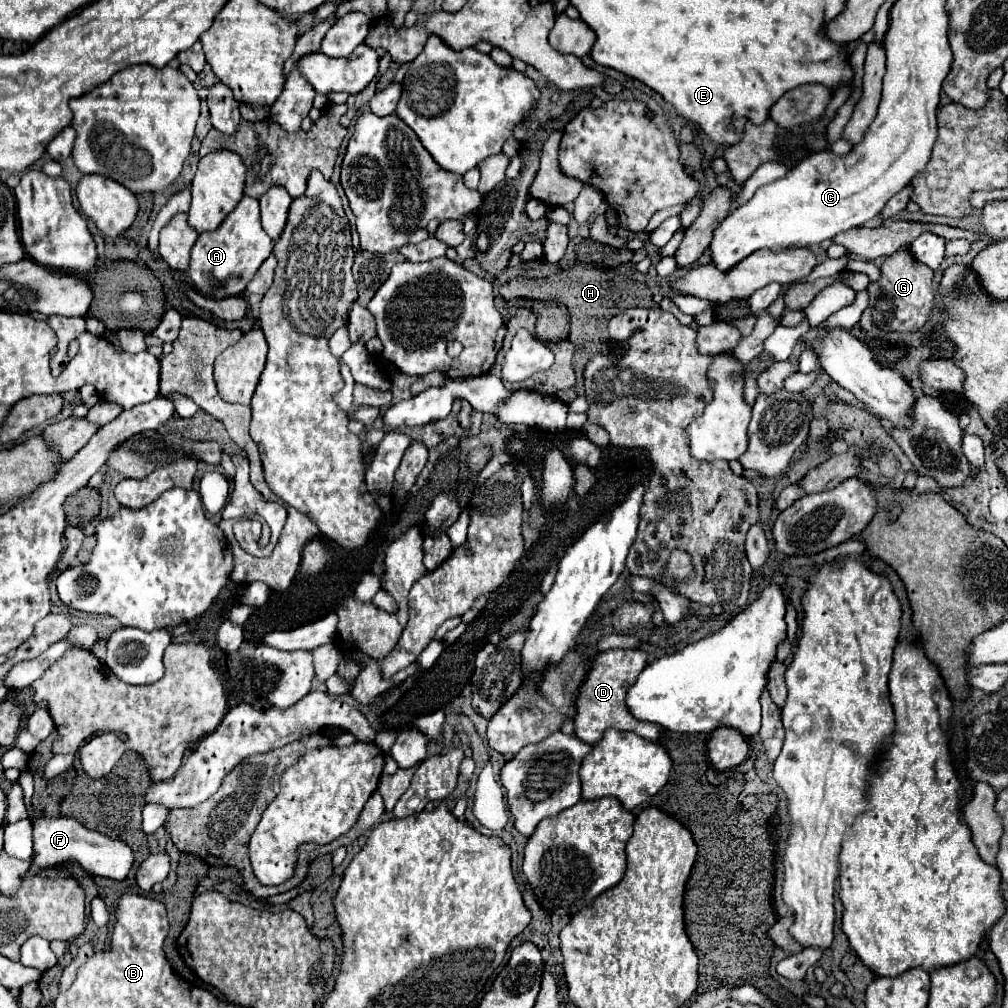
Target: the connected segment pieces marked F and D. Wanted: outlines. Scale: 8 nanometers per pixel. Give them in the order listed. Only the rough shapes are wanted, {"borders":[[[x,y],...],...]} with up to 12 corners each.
{"borders":[[[28,769],[18,779],[32,821],[34,863],[42,871],[76,861],[120,881],[134,855],[76,819],[46,817],[32,805]],[[642,649],[590,661],[574,733],[598,743],[604,729],[656,741],[660,729],[624,713],[624,693],[646,665]]]}

